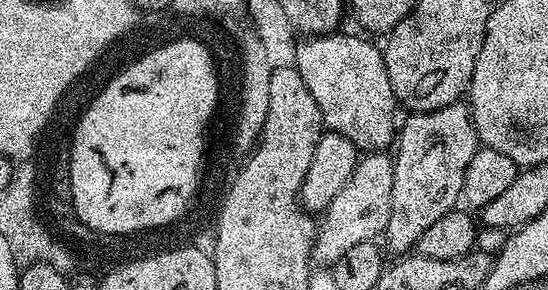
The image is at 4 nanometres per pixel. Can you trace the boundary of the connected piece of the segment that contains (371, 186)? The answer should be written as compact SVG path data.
M367 152L360 157L349 184L345 184L345 188L337 192L333 204L322 211L315 237L316 259L328 258L328 263L333 264L342 254L349 252L349 248L378 239L386 231L391 215L394 167L392 155L387 152Z

